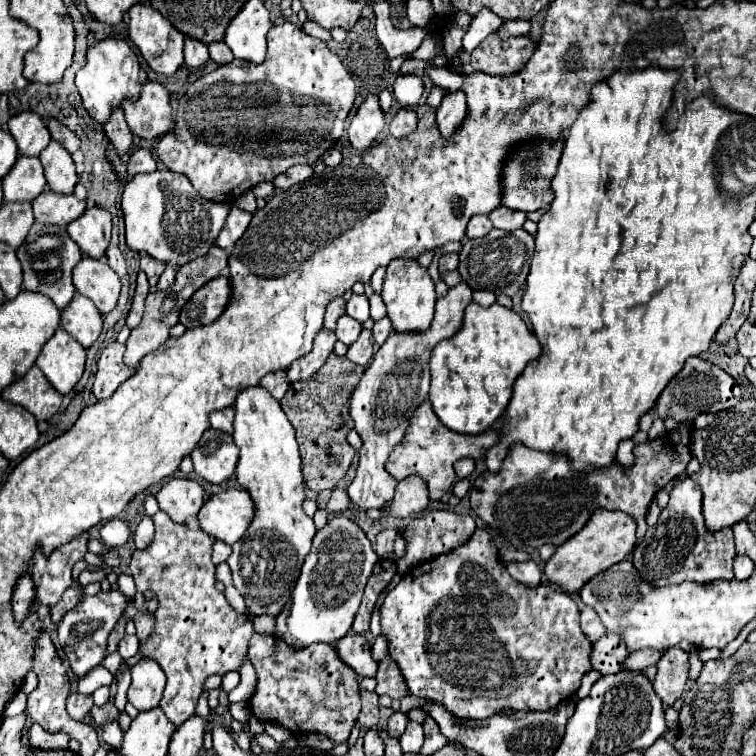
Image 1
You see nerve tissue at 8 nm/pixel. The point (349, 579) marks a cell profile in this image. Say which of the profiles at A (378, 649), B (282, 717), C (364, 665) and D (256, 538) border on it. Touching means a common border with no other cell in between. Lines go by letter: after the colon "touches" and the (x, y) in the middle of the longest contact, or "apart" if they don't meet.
A: apart
B: touches (300, 648)
C: touches (340, 638)
D: touches (299, 574)

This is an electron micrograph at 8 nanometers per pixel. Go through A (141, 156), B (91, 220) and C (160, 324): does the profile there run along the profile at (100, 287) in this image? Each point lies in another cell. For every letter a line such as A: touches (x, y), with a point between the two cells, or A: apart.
A: apart
B: touches (91, 256)
C: apart

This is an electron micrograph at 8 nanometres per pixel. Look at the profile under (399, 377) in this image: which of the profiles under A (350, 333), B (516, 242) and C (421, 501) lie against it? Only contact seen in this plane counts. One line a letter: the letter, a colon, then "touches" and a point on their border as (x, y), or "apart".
A: apart
B: touches (467, 284)
C: touches (391, 497)

